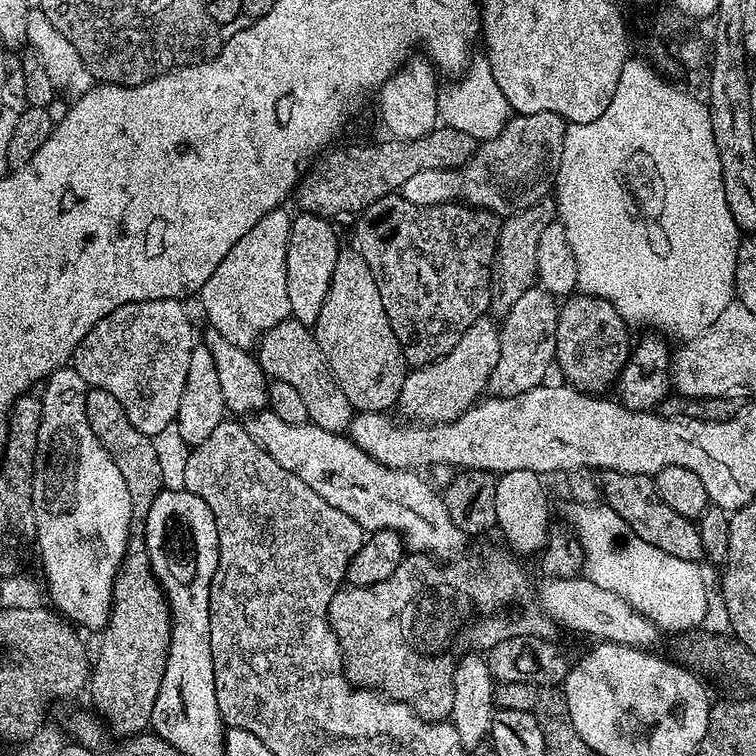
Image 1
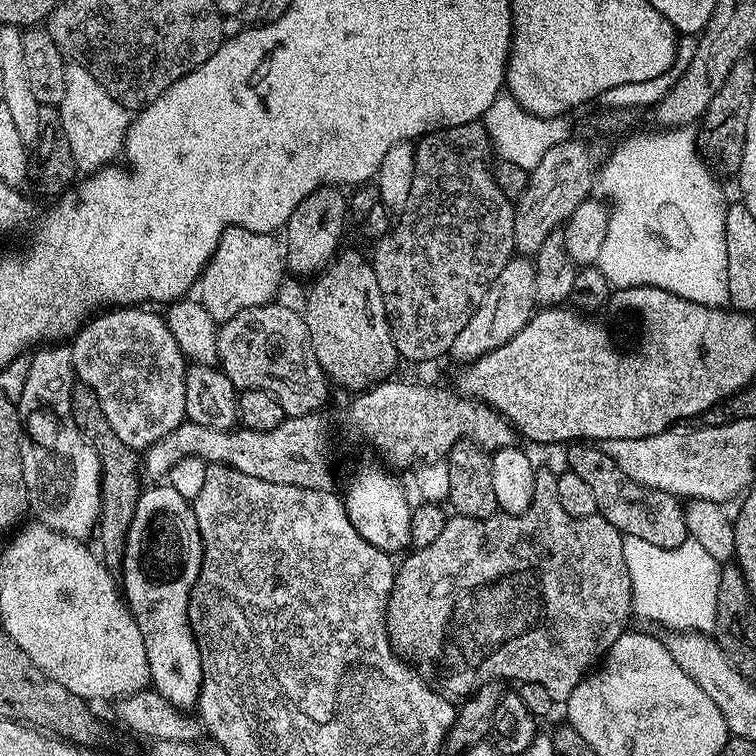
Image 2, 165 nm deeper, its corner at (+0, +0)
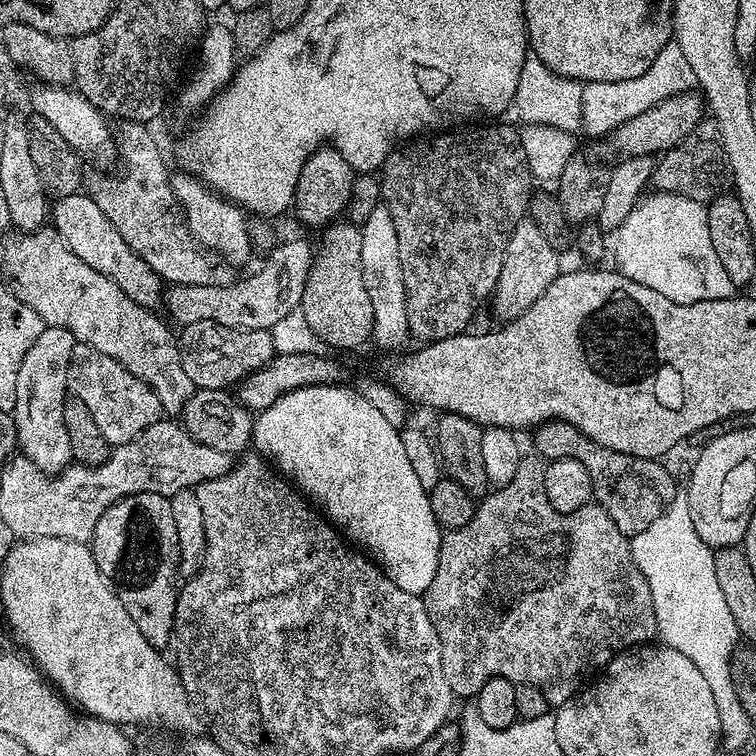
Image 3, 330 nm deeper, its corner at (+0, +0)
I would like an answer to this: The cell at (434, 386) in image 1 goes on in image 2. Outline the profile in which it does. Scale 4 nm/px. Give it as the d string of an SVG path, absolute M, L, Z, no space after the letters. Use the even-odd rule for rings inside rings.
M513 258L508 260L506 266L502 266L502 274L498 274L498 278L494 278L486 298L482 298L478 310L474 310L470 322L466 322L462 334L458 334L458 338L454 338L450 353L451 359L460 360L459 362L471 362L484 356L490 350L498 350L498 346L510 342L510 338L514 338L514 334L518 334L518 330L522 330L522 326L526 326L526 322L537 311L535 277L536 265L531 259Z

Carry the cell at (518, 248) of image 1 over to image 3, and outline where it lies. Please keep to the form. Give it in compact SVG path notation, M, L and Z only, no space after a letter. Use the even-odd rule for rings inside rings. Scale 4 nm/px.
M699 91L678 93L666 98L657 105L651 105L637 117L622 122L606 136L608 148L617 152L617 157L650 156L668 152L674 146L684 143L697 131L700 119L706 116L706 101Z

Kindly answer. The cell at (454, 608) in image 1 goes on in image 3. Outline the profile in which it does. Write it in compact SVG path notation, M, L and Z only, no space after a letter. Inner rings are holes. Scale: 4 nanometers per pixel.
M521 455L518 474L514 474L510 483L489 491L488 495L477 503L474 518L470 518L466 526L445 531L440 537L438 570L434 570L434 582L430 582L428 591L424 593L422 599L430 614L430 622L434 622L438 642L442 646L442 670L452 687L452 695L456 698L460 696L475 698L478 690L482 690L482 686L486 686L490 678L501 676L514 685L538 686L546 694L549 705L559 706L571 700L581 688L585 687L590 678L595 677L598 670L608 665L617 652L647 645L655 641L658 636L654 598L650 594L646 578L634 562L629 537L625 536L622 530L618 530L618 526L614 526L610 514L606 514L606 510L595 502L573 512L554 510L554 506L550 506L546 498L545 461L539 455L531 455Z

